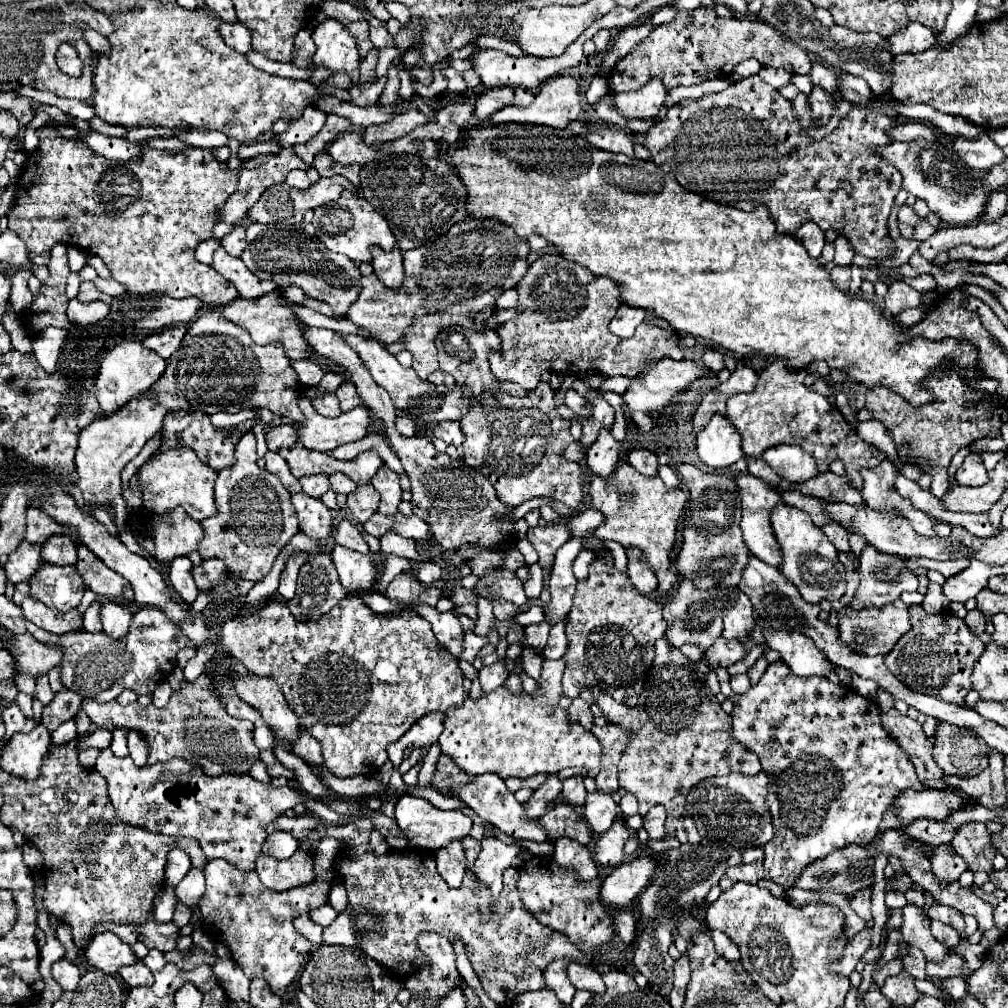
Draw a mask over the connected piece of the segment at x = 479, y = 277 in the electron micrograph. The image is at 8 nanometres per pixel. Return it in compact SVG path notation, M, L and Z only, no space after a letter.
M469 218L469 220L463 220L463 222L457 222L455 226L451 226L451 230L447 232L447 234L443 234L439 240L435 240L435 242L431 242L431 244L427 244L427 248L417 248L417 250L411 250L411 252L405 252L405 254L409 254L409 256L425 256L425 270L421 272L421 274L411 274L411 276L407 276L407 292L405 290L391 290L391 288L387 288L387 286L383 286L379 280L377 280L377 276L375 274L369 274L369 276L363 276L363 292L359 294L359 300L349 308L349 312L347 312L347 318L351 320L351 322L355 322L355 324L359 324L359 326L363 326L363 328L367 328L377 340L381 340L383 344L393 344L393 342L397 342L399 338L403 338L405 336L405 344L407 344L407 350L413 354L413 370L417 372L417 376L421 378L421 380L425 380L431 372L435 372L435 370L439 370L439 364L437 364L437 348L435 348L435 336L443 330L443 328L447 328L447 326L465 326L465 328L479 328L479 330L483 330L483 320L487 320L489 316L493 316L493 312L495 312L495 300L497 300L497 296L501 296L505 290L509 290L509 288L515 288L517 284L519 284L519 280L525 276L525 272L527 272L527 268L529 268L529 264L527 264L527 256L529 256L529 252L531 252L531 248L529 248L529 242L527 240L519 240L519 236L515 236L515 232L513 232L513 228L507 228L507 224L503 224L503 222L499 222L499 220L495 220L495 218L477 218L477 220L473 220L473 218Z

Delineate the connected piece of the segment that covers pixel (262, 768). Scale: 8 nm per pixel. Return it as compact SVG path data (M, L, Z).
M255 760L253 762L253 768L249 770L251 772L251 776L255 778L255 780L259 780L259 782L269 782L269 774L267 774L267 766L261 762L261 760Z

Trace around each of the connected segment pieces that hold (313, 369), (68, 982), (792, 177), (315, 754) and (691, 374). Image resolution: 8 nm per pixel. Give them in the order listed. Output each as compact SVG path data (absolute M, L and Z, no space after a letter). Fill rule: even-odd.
M293 360L291 366L297 372L297 378L303 386L317 386L319 380L323 378L323 370L311 360Z
M59 960L53 964L53 978L61 984L63 990L73 990L79 982L79 968L73 962Z
M749 76L719 94L683 100L669 108L665 118L645 134L645 146L649 148L653 162L663 170L673 172L677 182L689 192L741 210L755 210L759 204L767 206L777 232L793 234L799 226L813 220L821 230L835 228L851 242L857 254L875 260L893 258L895 244L887 234L887 218L901 188L901 174L879 160L879 156L871 154L871 150L891 142L885 130L893 128L897 122L881 114L879 104L869 104L869 108L853 106L829 136L815 142L799 126L793 112L791 102L773 86L765 84L759 76Z
M299 724L299 740L293 744L293 754L303 758L305 762L313 762L317 766L323 766L321 752L319 752L319 742L307 730L303 730L301 724Z
M661 358L661 360L647 362L647 364L639 366L639 374L635 376L633 384L623 394L623 402L625 402L625 406L629 406L629 410L643 410L643 412L645 410L651 410L651 412L659 412L661 408L665 408L665 406L671 404L671 398L673 396L677 396L679 392L683 392L687 384L691 384L697 378L701 378L703 374L705 374L705 370L699 368L691 360Z

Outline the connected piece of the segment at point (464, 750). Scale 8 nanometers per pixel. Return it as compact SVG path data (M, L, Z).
M543 658L543 672L537 680L537 688L533 694L527 694L521 690L519 694L511 694L505 686L495 688L493 692L481 692L479 700L473 700L469 694L462 706L450 707L445 712L444 729L439 736L441 751L449 754L459 768L471 774L485 774L495 772L503 780L507 778L531 778L535 774L553 774L563 768L587 768L589 776L597 776L599 772L599 756L601 746L599 740L587 732L581 724L569 722L567 710L559 706L559 700L563 698L561 690L561 678L563 678L565 662L563 660L547 660Z

